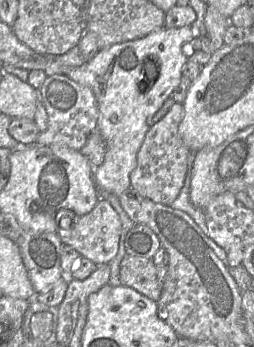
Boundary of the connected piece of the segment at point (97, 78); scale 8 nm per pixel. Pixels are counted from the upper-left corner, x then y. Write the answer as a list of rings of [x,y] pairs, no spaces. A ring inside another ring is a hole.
[[[194,25],[161,27],[145,37],[101,49],[90,61],[66,75],[94,93],[98,105],[97,129],[106,143],[104,162],[96,168],[98,190],[115,196],[131,187],[130,175],[154,114],[179,85],[188,58],[186,46],[195,37]]]

